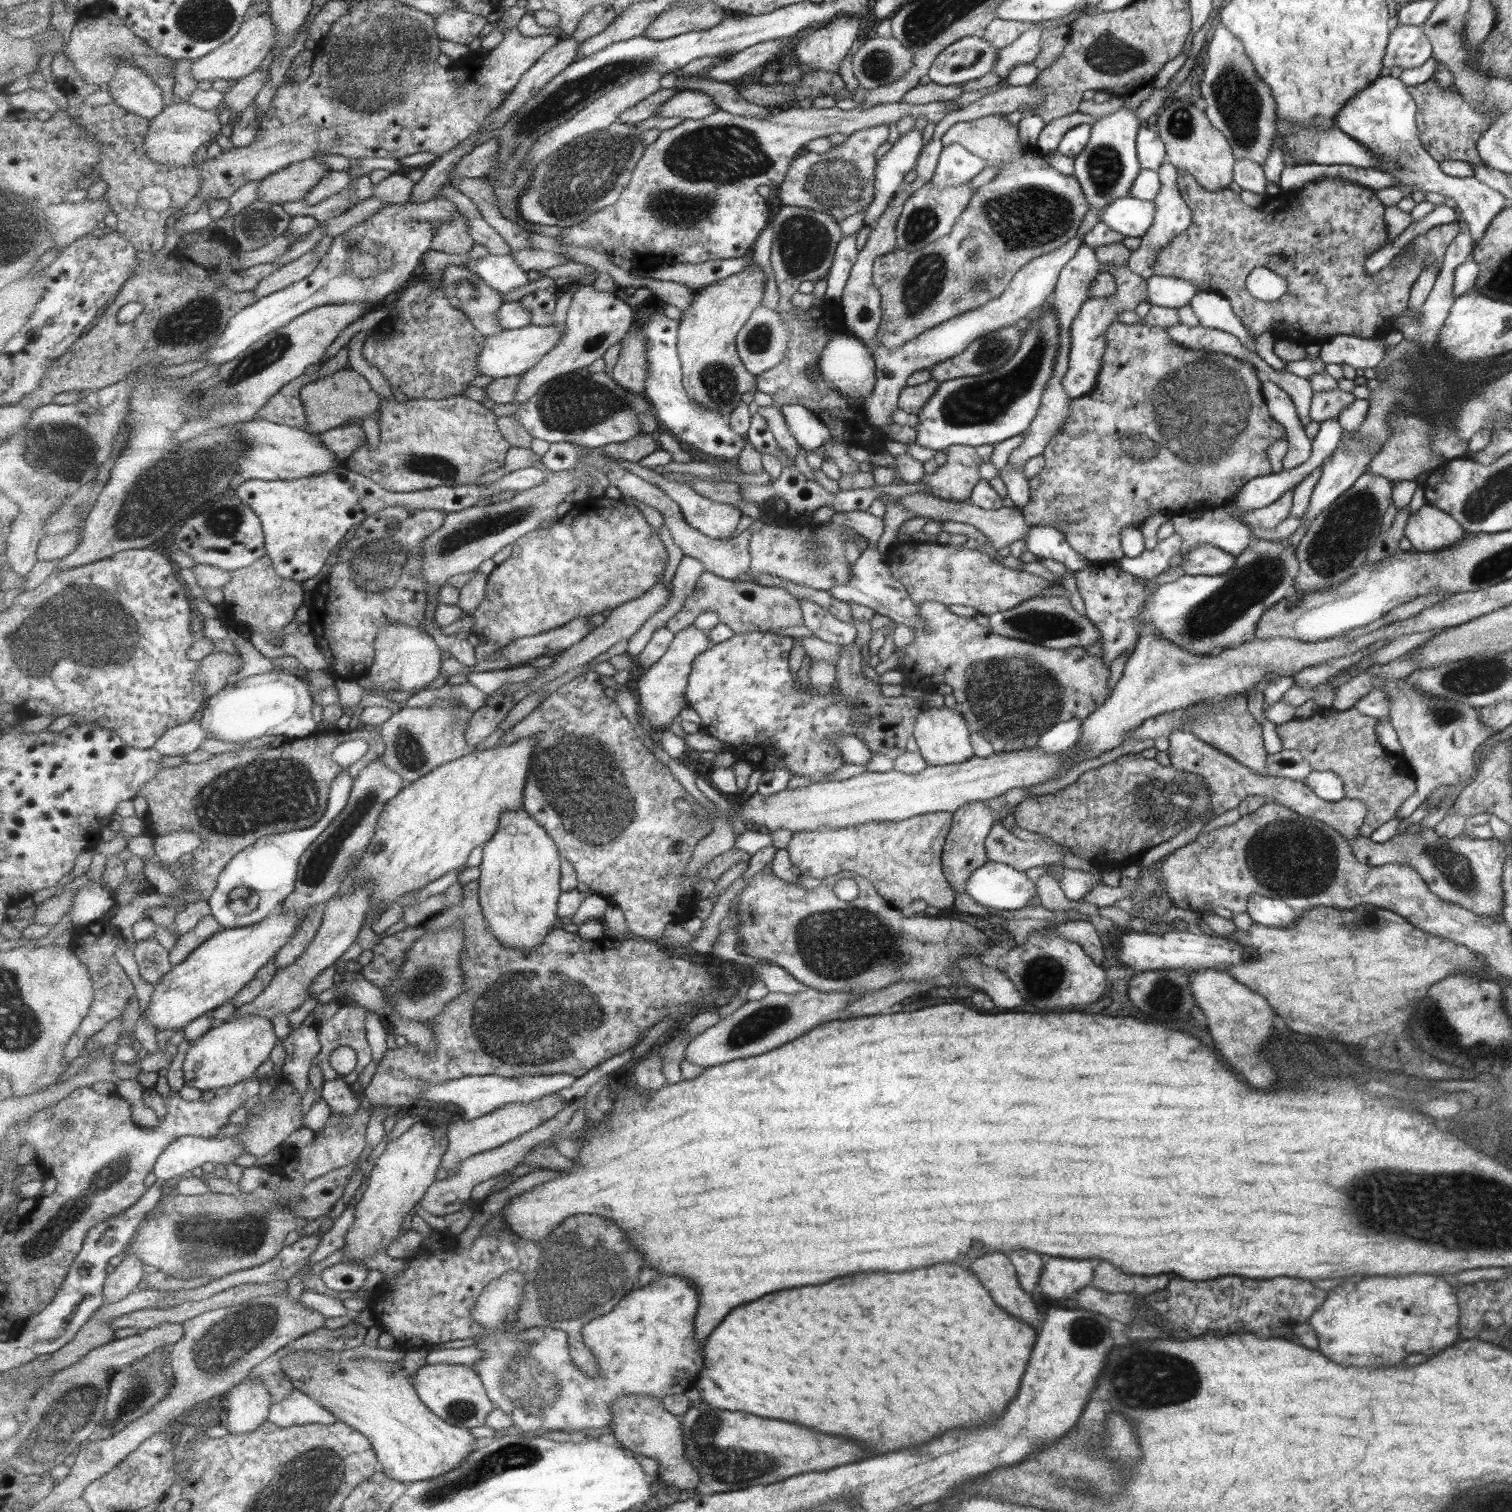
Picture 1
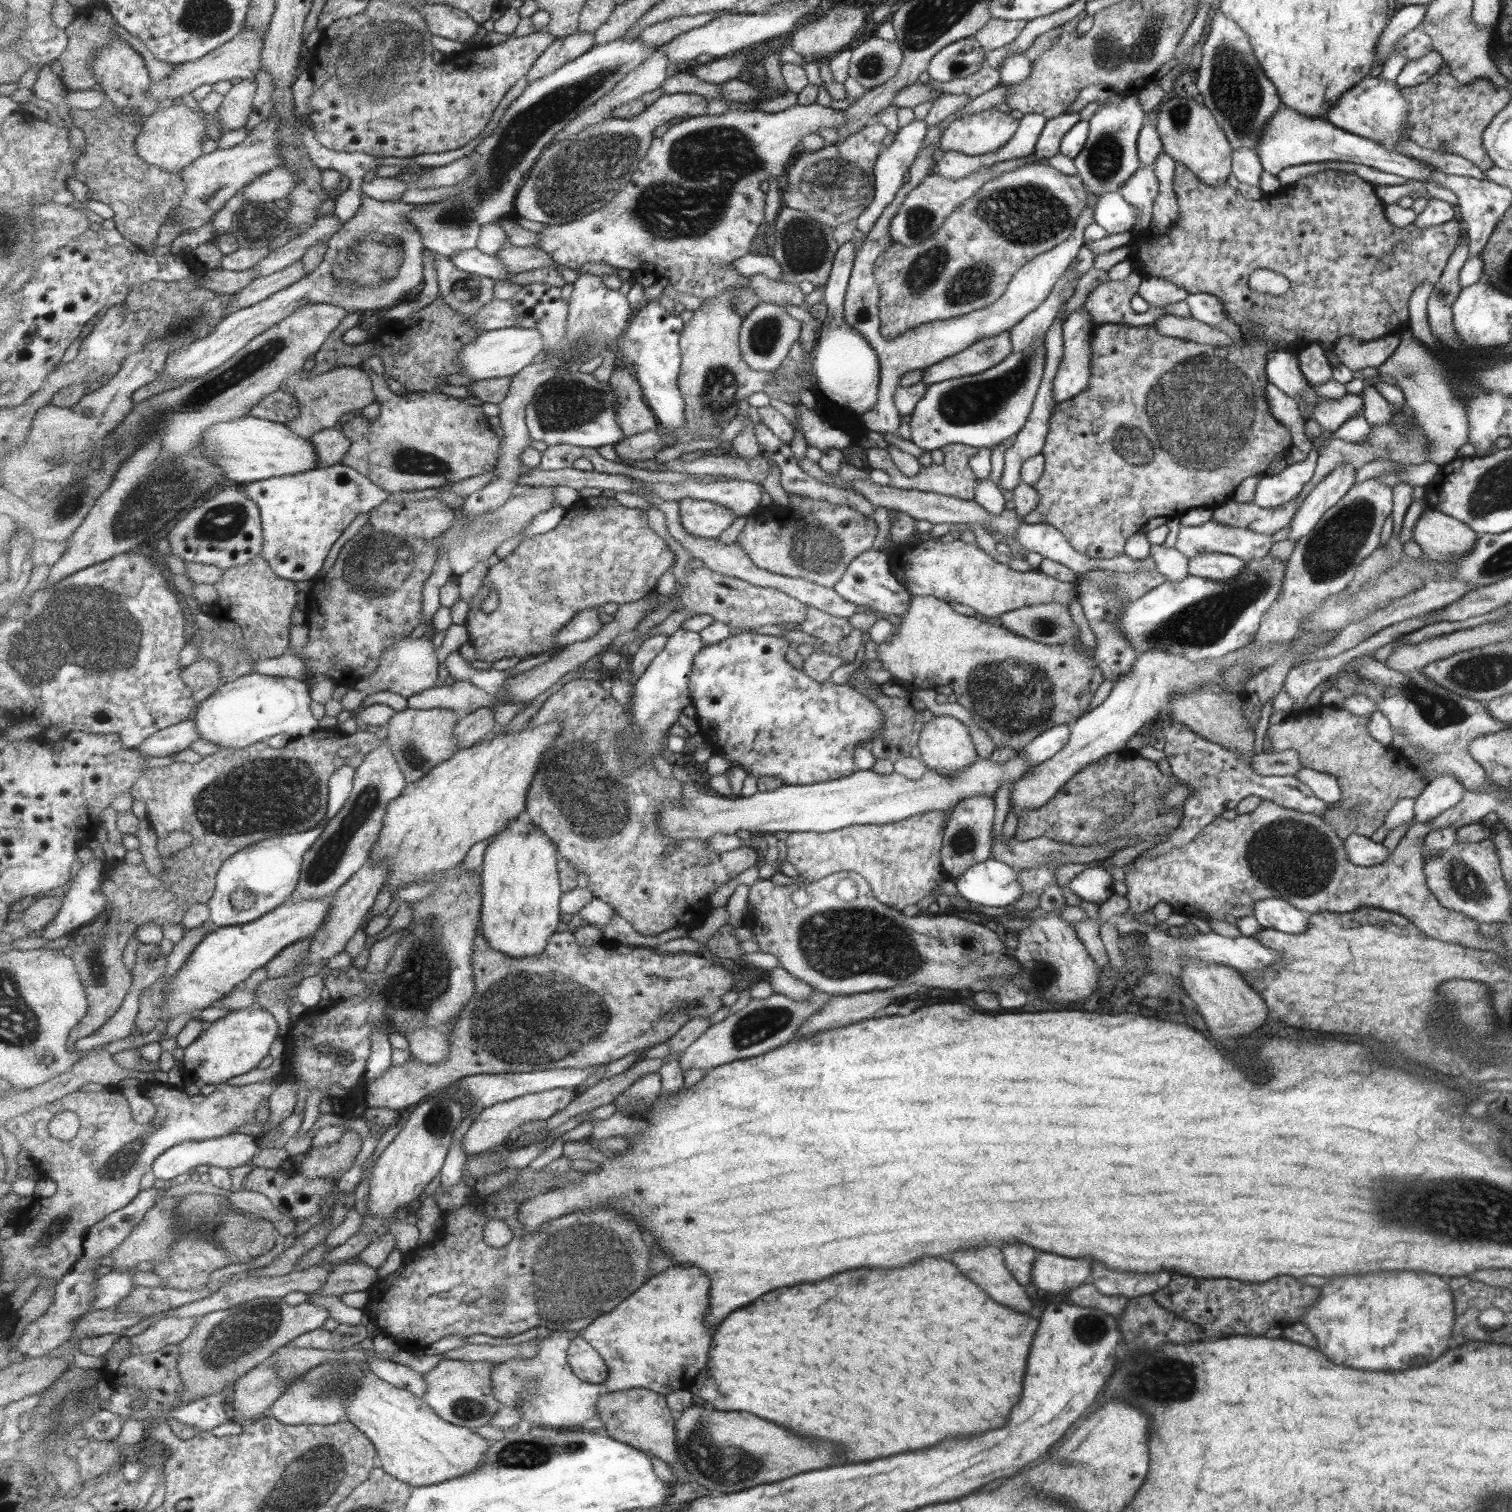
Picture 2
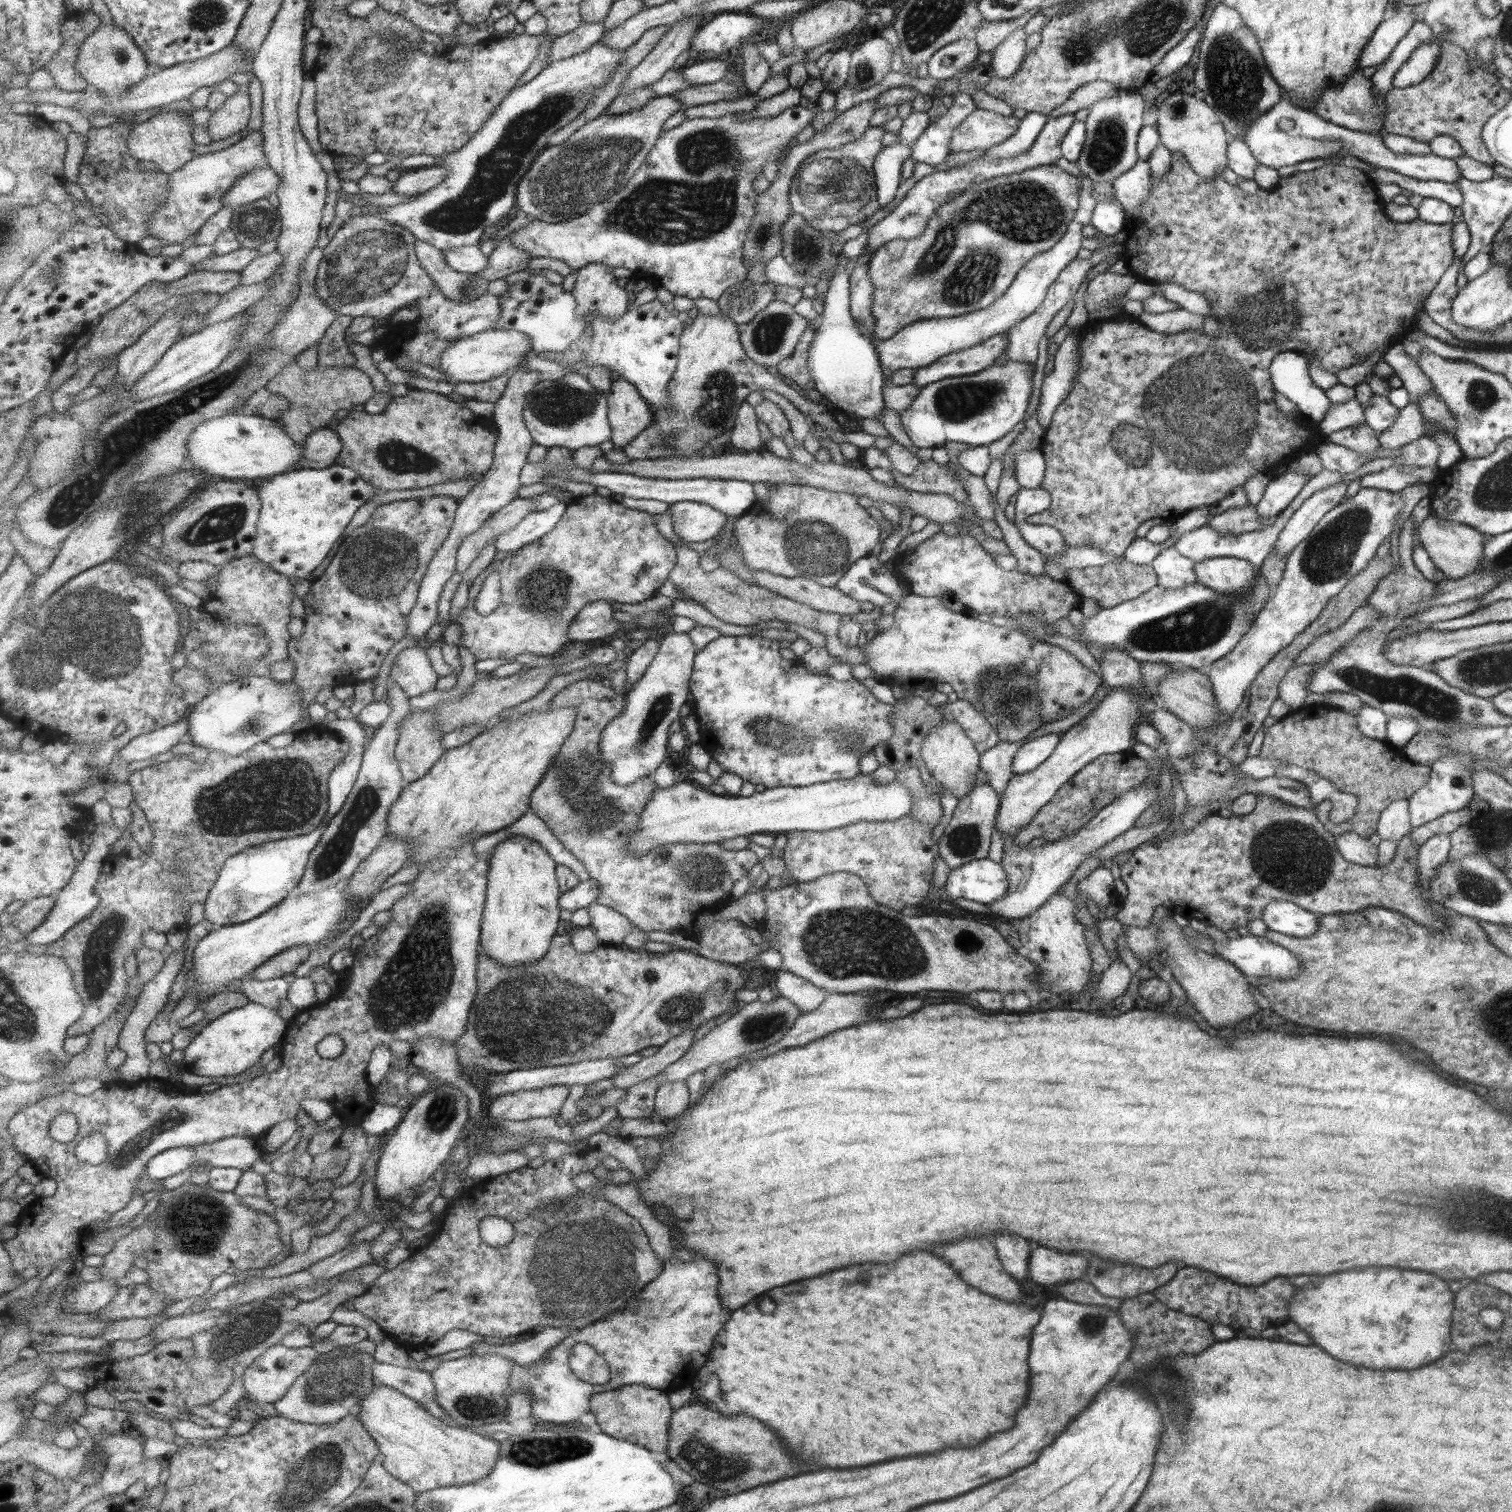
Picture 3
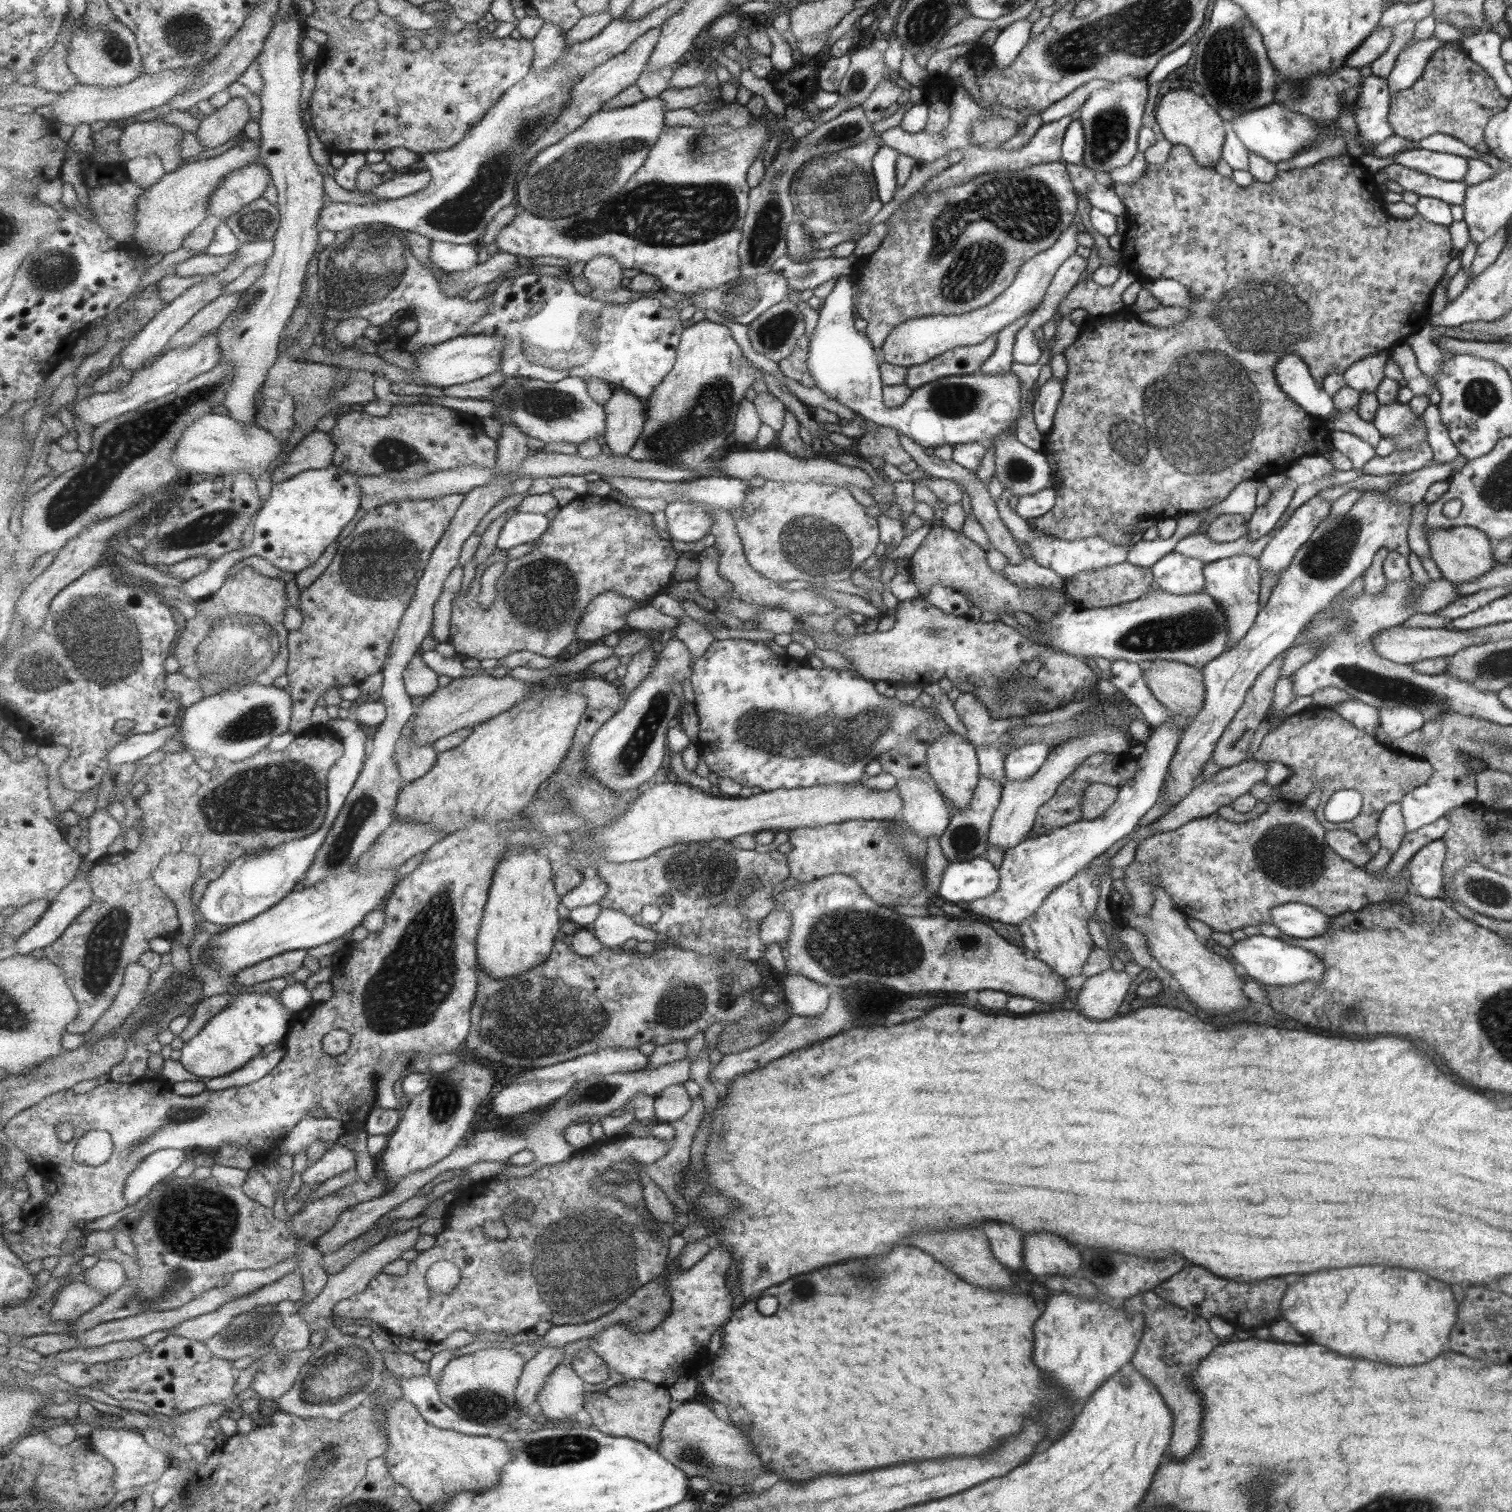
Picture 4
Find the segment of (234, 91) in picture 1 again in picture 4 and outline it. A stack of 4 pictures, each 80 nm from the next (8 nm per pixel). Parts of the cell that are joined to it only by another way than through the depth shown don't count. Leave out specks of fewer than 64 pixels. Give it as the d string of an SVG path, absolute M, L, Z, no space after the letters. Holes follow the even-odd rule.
M233 97L222 109L201 119L197 138L208 150L223 146L227 140L235 138L251 120L251 108L247 100Z

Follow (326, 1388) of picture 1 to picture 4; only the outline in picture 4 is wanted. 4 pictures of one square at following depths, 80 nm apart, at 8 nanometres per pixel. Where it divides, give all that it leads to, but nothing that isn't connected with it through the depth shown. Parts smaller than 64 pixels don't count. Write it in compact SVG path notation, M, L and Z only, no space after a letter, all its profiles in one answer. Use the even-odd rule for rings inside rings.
M406 1399L385 1401L382 1406L386 1412L383 1429L385 1429L385 1435L389 1441L384 1456L390 1473L399 1484L410 1489L415 1500L426 1508L433 1505L446 1507L446 1502L459 1492L487 1494L488 1488L498 1485L499 1480L502 1479L503 1467L506 1467L512 1459L512 1452L510 1452L507 1442L498 1439L497 1436L468 1435L431 1425L421 1416L418 1406Z

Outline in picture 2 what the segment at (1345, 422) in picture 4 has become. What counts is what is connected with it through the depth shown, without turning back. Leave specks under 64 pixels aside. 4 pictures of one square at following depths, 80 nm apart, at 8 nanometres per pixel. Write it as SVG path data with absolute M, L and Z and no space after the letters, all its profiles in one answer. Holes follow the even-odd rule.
M1345 393L1345 396L1341 396L1339 400L1319 397L1317 404L1313 406L1311 418L1317 422L1323 432L1332 434L1349 416L1355 416L1361 407L1363 407L1361 398L1351 393Z

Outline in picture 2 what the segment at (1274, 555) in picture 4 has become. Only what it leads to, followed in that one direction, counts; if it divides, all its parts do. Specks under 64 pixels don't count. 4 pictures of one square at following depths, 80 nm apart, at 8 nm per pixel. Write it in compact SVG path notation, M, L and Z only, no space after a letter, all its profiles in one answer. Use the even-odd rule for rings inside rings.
M1351 466L1335 468L1311 489L1290 520L1290 529L1285 540L1296 543L1314 531L1314 526L1322 518L1322 514L1333 507L1355 484L1355 472Z

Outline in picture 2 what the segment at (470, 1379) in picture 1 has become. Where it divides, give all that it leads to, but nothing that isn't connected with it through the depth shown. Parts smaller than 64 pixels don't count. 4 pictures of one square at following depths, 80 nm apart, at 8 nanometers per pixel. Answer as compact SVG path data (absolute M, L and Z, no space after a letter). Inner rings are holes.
M443 1359L431 1371L424 1374L427 1383L424 1399L439 1417L451 1424L463 1425L472 1430L491 1425L499 1409L503 1407L502 1401L494 1395L491 1372L495 1366L497 1363Z

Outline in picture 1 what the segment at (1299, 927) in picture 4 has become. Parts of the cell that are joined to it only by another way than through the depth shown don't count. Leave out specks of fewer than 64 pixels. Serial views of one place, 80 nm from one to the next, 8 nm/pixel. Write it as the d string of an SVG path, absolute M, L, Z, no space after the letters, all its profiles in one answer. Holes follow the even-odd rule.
M1253 894L1247 899L1246 913L1252 922L1268 927L1286 927L1295 922L1298 912L1288 908L1281 899Z

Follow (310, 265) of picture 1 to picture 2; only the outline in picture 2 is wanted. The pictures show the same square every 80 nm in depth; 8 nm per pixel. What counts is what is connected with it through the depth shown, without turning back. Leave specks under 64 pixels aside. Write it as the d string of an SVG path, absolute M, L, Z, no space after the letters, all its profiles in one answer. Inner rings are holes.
M301 260L285 268L285 270L257 278L247 288L234 295L234 300L232 300L228 311L231 314L239 309L247 308L264 301L276 292L293 286L293 284L299 282L305 275L306 264Z

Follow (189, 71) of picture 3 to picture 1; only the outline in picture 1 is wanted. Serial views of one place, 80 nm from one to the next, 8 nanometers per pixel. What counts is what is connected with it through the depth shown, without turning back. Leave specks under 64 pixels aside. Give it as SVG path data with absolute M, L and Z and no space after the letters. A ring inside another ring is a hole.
M269 12L261 15L251 15L242 24L241 30L234 36L233 40L226 42L223 46L216 48L213 52L203 59L192 62L191 77L196 82L200 80L240 80L245 76L250 76L253 72L259 71L259 66L263 60L269 56L278 39L278 26Z

